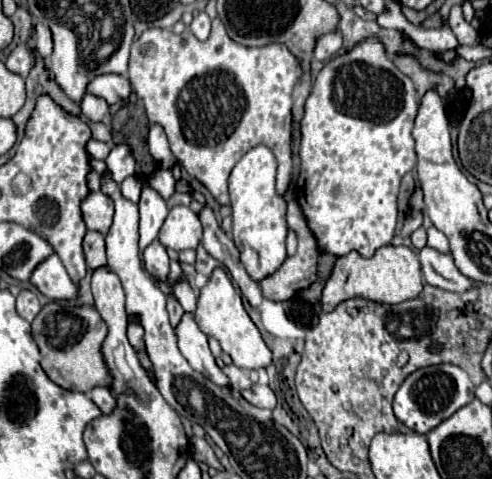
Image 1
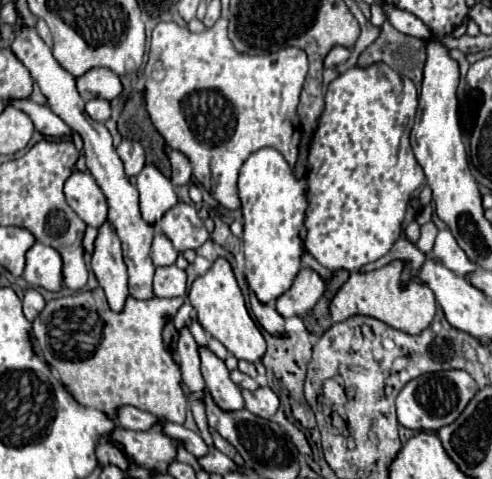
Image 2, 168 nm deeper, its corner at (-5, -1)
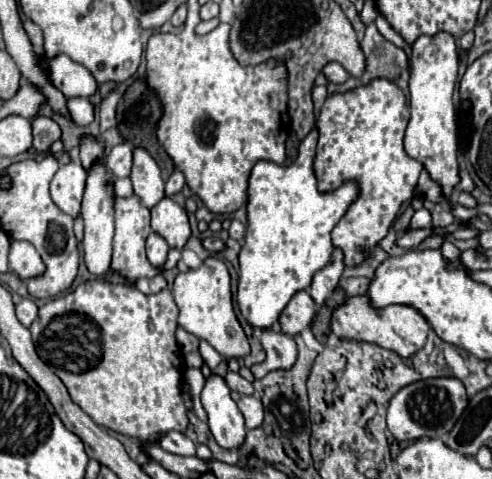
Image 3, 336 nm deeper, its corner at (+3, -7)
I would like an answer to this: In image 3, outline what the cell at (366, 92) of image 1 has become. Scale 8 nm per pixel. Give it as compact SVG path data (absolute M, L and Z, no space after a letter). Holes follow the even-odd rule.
M376 79L368 87L358 87L344 95L330 95L316 121L318 149L314 173L320 191L334 191L344 181L358 181L360 197L350 205L346 215L332 231L334 247L344 251L346 265L360 265L366 259L364 249L376 247L386 237L404 201L412 199L422 163L404 151L404 131L410 119L406 97L388 79Z

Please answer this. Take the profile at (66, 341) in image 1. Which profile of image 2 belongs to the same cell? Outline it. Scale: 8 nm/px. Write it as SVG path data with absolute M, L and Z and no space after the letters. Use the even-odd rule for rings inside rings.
M86 291L86 293L48 301L40 317L36 317L32 333L42 351L44 361L52 369L56 369L64 387L80 405L100 409L110 417L116 415L116 409L120 405L134 405L160 419L166 419L172 423L184 423L188 399L180 389L180 379L182 379L180 367L176 365L172 353L168 353L168 349L164 347L162 335L160 335L164 327L164 317L174 317L174 313L182 303L184 303L184 297L174 297L174 299L154 297L152 301L128 299L126 307L120 313L112 313L106 301L102 307L102 303L96 303L94 293Z

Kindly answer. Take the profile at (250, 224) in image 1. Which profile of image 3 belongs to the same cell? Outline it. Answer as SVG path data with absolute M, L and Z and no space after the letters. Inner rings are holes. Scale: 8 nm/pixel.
M312 129L304 141L300 143L298 159L290 165L276 165L272 161L260 161L254 165L248 185L248 225L246 225L246 239L244 247L240 251L240 279L238 279L238 307L242 317L258 329L270 329L274 323L278 323L280 313L288 305L288 301L294 297L294 293L304 291L310 287L314 273L324 269L332 257L332 239L330 233L336 227L336 223L342 219L342 215L348 211L348 207L358 199L360 187L356 181L342 183L336 191L320 193L316 187L316 177L312 169L314 161L314 145L318 141L318 131Z

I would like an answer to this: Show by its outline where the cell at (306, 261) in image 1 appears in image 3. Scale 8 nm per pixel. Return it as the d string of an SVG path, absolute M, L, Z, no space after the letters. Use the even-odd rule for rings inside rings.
M300 291L292 297L292 303L284 309L284 315L280 315L280 329L286 335L298 335L306 327L312 325L312 319L316 315L316 303L308 295L308 291Z

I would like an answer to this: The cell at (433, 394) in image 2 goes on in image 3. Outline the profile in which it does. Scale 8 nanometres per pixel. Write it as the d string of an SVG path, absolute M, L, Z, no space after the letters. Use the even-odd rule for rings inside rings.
M440 377L440 379L424 379L400 389L388 405L386 423L394 439L398 441L414 441L422 437L444 437L452 431L456 421L460 419L462 411L468 405L468 395L464 385L454 377Z

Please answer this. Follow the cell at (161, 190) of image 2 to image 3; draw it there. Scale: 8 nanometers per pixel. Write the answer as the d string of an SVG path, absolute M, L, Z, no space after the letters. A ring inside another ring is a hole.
M142 147L134 149L130 179L134 193L144 201L146 207L154 207L164 197L164 181L160 177L160 169L150 153Z

